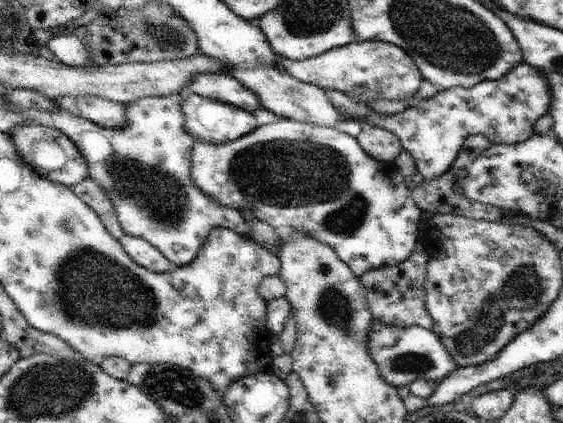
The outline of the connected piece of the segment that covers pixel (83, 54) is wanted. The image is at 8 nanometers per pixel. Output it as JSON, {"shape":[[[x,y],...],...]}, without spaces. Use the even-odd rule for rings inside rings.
{"shape":[[[55,35],[46,46],[53,52],[55,58],[70,67],[84,67],[90,63],[89,50],[86,43],[71,35]]]}

